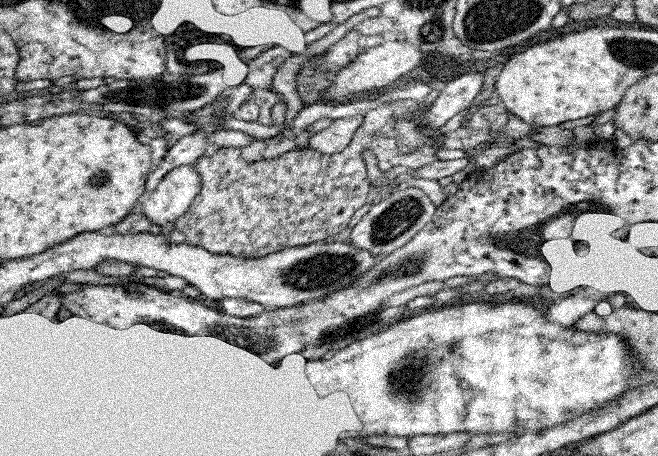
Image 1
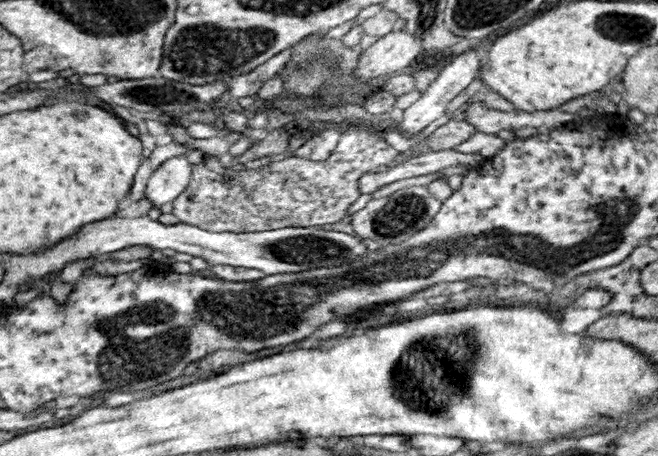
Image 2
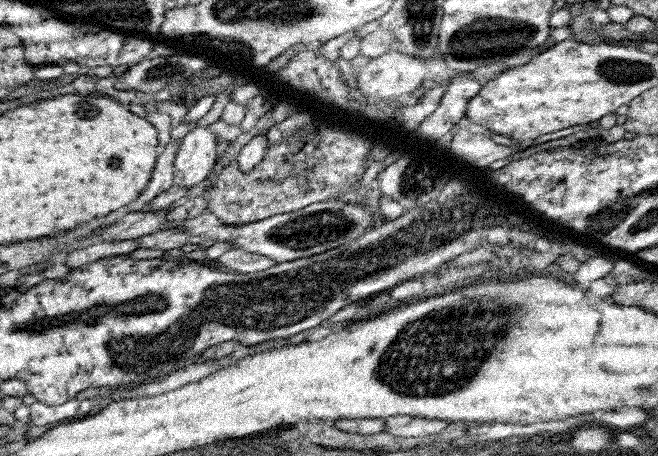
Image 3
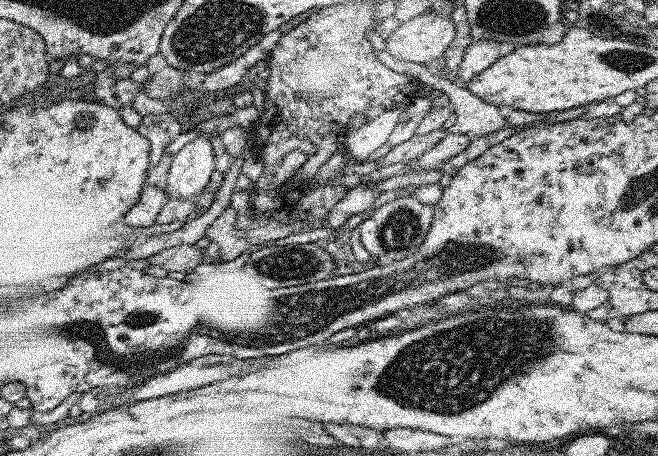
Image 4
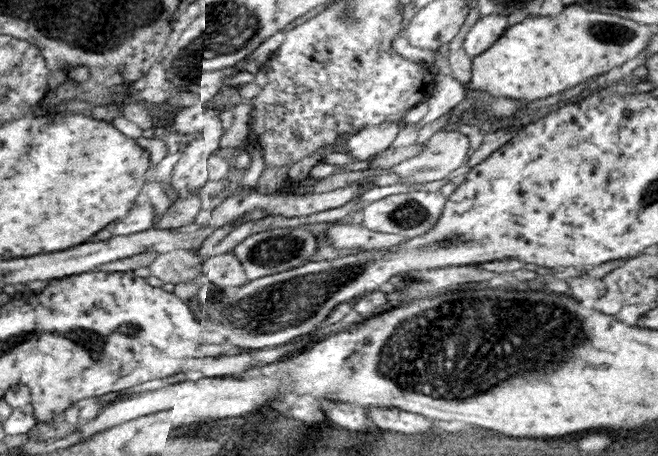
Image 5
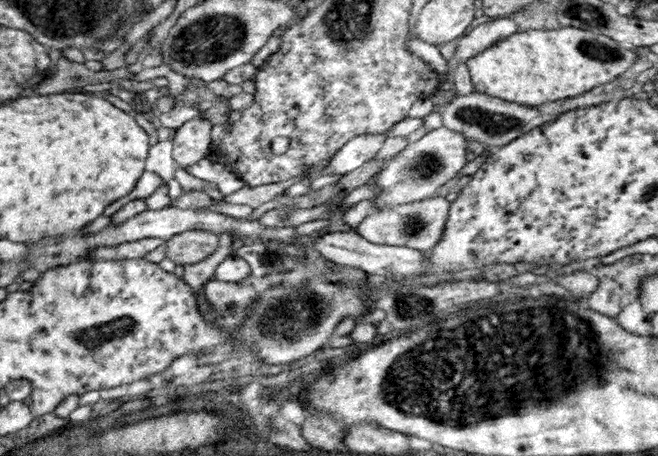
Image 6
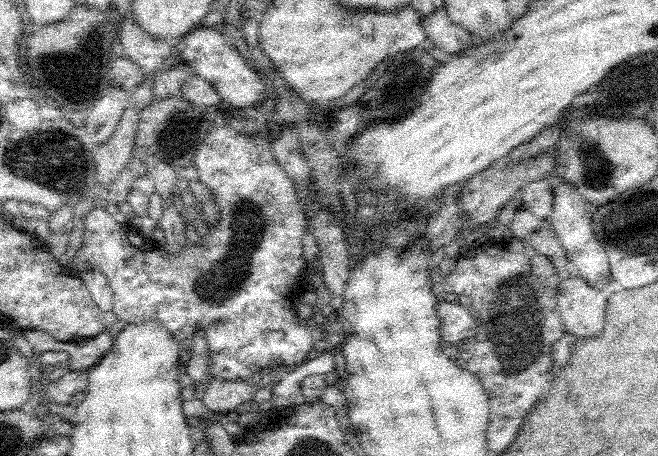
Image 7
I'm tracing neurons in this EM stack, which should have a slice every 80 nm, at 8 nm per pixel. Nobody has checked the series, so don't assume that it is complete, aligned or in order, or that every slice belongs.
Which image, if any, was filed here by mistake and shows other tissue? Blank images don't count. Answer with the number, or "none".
7

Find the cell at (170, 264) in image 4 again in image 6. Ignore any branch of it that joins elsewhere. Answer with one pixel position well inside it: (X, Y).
(189, 247)

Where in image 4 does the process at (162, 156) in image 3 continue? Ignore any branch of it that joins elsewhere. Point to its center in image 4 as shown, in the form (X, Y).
(142, 215)

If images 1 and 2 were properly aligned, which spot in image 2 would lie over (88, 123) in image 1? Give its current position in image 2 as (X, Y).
(83, 115)

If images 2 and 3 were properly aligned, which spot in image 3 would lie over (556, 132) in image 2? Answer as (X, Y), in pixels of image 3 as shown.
(540, 159)

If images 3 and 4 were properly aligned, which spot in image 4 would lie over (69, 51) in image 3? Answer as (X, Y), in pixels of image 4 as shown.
(84, 51)

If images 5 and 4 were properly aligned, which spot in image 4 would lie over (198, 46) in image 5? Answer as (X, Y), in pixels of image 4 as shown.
(199, 18)

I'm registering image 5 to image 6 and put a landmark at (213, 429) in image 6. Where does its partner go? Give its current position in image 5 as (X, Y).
(221, 396)

